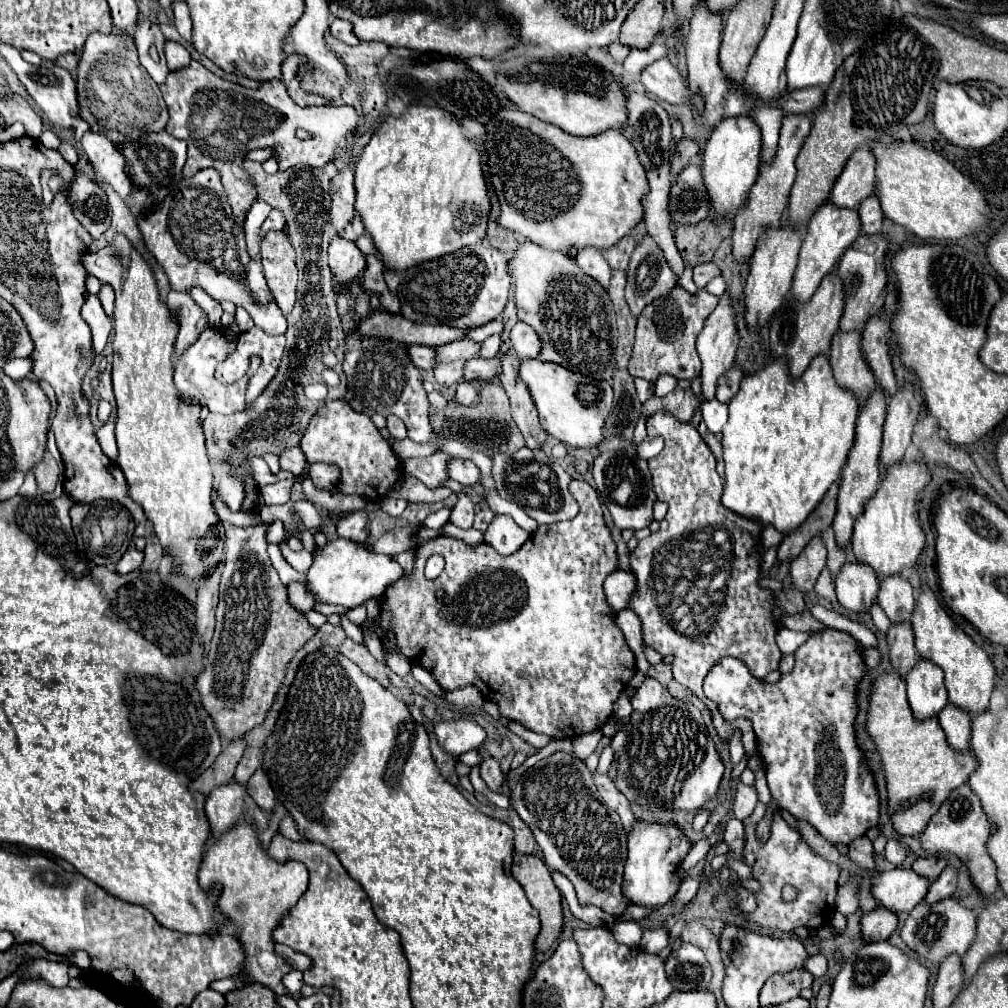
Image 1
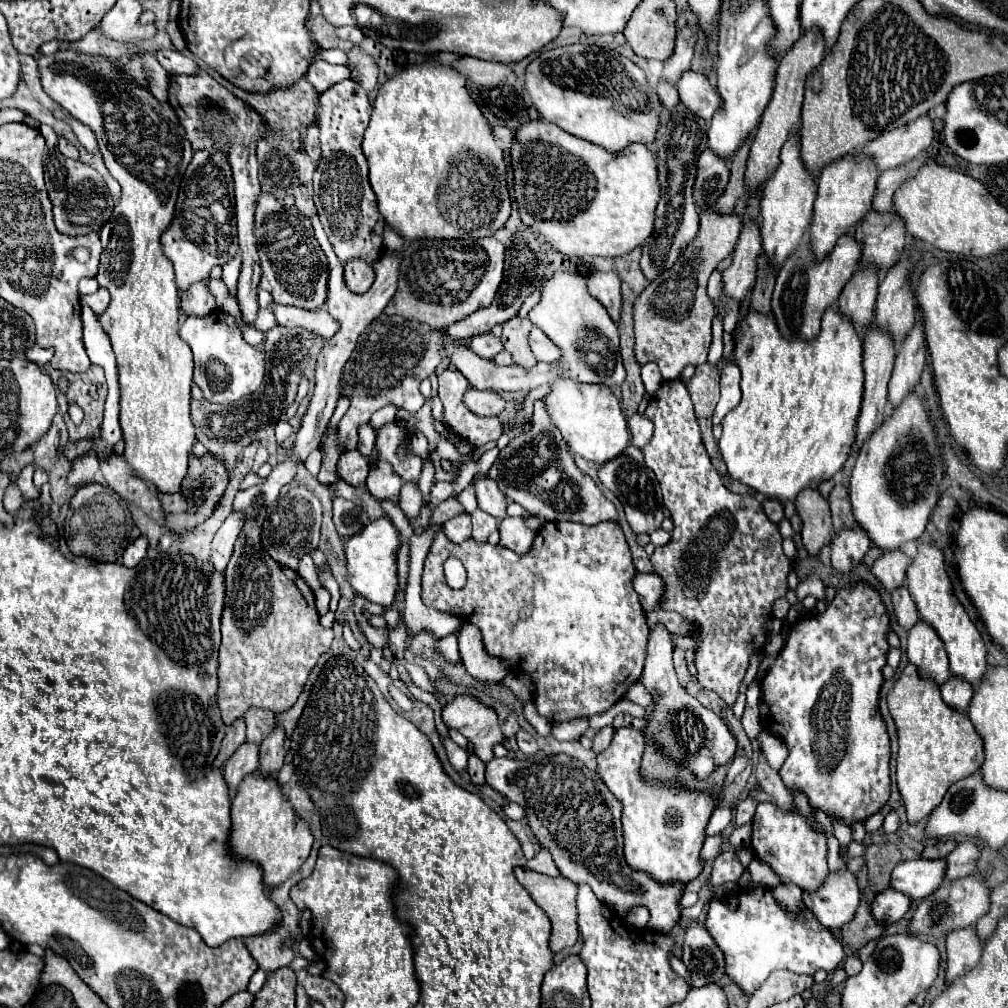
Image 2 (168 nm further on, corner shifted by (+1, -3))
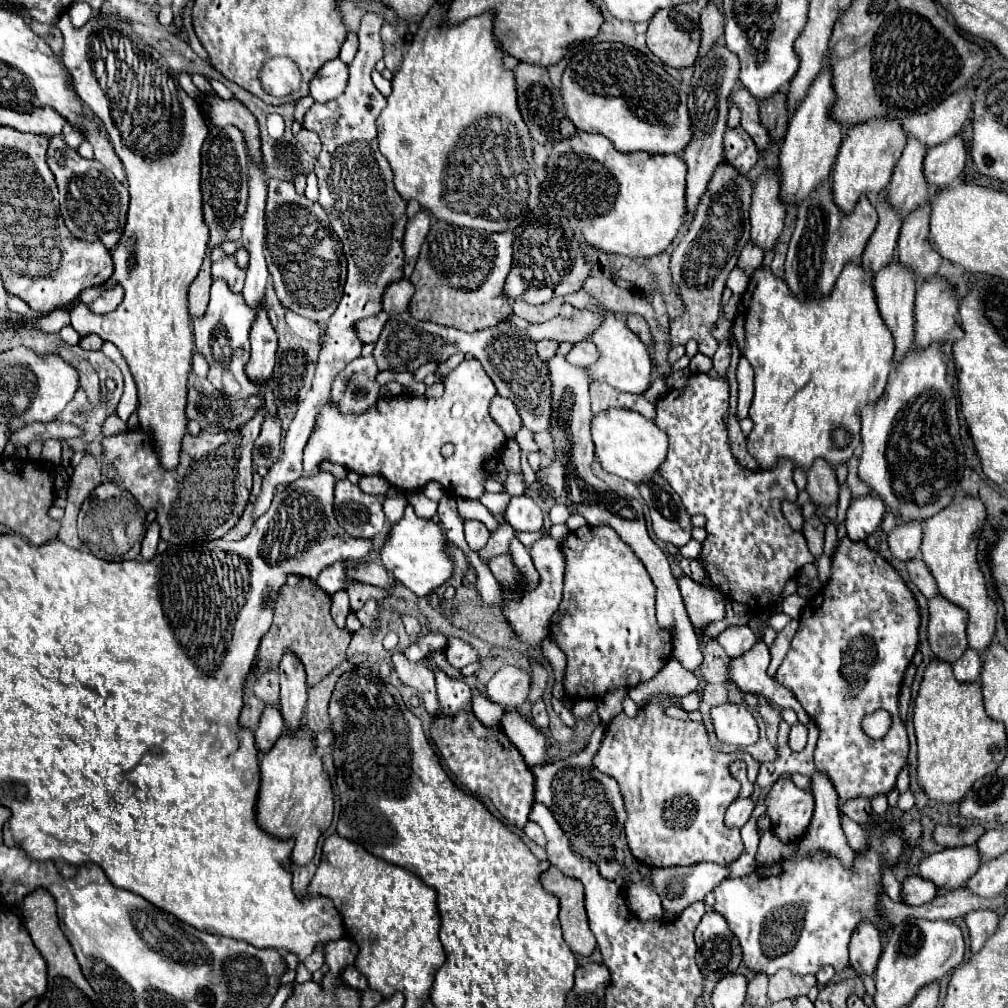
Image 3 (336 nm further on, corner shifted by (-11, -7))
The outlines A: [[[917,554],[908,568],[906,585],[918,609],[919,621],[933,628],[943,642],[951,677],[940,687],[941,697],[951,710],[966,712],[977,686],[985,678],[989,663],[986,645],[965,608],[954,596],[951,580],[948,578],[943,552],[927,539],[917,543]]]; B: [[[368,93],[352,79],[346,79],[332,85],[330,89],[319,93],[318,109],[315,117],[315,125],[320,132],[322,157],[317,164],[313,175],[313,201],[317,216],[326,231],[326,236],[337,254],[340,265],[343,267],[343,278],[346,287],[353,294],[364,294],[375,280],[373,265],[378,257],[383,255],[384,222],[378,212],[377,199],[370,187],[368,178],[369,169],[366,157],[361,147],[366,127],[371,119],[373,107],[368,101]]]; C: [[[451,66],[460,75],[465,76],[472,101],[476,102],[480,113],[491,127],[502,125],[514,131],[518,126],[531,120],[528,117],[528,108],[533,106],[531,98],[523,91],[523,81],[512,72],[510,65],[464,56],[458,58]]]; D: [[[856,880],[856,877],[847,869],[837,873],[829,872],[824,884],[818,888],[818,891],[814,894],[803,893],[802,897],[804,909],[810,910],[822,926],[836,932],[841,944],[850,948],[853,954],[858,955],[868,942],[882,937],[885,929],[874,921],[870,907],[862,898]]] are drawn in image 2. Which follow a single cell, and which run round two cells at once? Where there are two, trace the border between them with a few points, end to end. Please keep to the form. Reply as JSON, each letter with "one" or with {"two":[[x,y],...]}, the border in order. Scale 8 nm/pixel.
{"A":{"two":[[951,677],[962,678],[974,689]]},"B":{"two":[[341,265],[350,258],[362,258],[372,265]]},"C":"one","D":{"two":[[862,898],[854,912],[853,918],[842,924],[836,931]]}}

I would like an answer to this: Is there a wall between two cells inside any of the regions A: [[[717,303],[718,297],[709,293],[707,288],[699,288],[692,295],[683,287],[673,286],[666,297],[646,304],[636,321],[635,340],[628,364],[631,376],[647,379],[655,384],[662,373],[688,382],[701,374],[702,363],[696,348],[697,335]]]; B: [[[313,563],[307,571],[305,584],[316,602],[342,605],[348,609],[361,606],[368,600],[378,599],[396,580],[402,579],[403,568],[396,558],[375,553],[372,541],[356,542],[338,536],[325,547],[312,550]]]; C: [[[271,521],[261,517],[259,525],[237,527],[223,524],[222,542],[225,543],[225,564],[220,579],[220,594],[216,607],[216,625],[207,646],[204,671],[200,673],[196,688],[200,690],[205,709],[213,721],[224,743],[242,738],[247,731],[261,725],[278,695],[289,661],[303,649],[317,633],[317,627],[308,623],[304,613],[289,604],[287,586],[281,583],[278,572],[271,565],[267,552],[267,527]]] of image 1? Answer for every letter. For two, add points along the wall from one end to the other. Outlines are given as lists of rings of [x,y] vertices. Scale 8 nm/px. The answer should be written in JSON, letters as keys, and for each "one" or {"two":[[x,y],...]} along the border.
{"A":"one","B":"one","C":"one"}

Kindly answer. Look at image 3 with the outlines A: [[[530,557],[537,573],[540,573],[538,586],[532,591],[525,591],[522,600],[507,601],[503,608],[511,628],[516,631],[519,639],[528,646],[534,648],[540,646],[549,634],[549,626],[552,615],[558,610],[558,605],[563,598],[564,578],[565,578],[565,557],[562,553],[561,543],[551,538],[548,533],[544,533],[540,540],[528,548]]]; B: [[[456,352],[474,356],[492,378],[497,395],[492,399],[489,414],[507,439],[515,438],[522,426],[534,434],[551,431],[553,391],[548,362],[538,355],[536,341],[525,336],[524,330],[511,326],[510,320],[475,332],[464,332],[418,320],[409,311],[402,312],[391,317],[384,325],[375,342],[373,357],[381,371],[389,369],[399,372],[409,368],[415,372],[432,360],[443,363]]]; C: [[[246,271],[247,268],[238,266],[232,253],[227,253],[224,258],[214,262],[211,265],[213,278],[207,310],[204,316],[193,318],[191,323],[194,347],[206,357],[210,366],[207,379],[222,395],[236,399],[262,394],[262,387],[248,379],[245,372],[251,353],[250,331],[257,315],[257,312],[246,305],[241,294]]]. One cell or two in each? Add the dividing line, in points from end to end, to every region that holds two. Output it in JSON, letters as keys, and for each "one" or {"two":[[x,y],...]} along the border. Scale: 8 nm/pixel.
{"A":"one","B":{"two":[[497,395],[505,396],[511,401],[523,425]]},"C":{"two":[[213,277],[222,278],[233,291],[240,293]]}}

